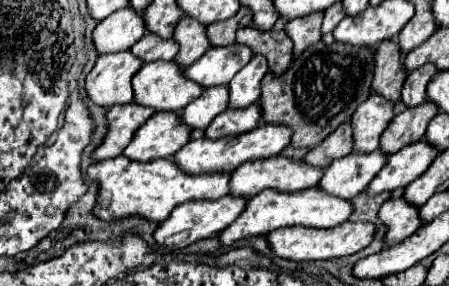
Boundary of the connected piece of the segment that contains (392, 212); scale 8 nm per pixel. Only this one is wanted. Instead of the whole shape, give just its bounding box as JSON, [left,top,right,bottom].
[378,198,420,246]

